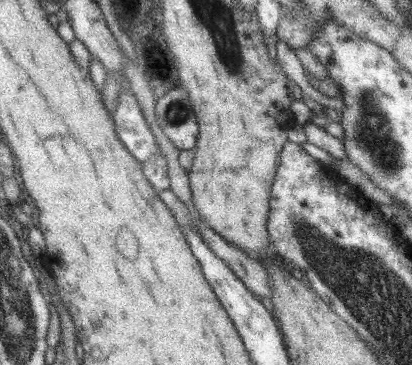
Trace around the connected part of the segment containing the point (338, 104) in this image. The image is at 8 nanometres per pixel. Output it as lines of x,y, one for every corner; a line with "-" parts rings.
279,37
276,44
276,51
278,62
280,62
280,66
285,72
286,77
302,90
304,96
314,100
319,108
328,107
340,112
344,110
344,99
341,96
334,98
327,97
308,82
302,62
298,59
295,51
288,47
286,42
280,40

